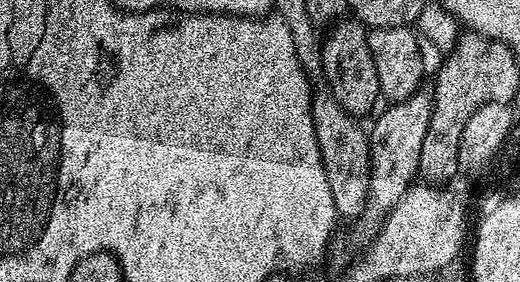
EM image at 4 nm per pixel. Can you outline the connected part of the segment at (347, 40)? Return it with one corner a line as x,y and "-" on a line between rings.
351,18
338,21
330,31
332,32
328,36
326,34
321,46
324,83
348,113
355,118
362,118
361,116
367,115
382,97
379,74
369,48
368,31
363,24

